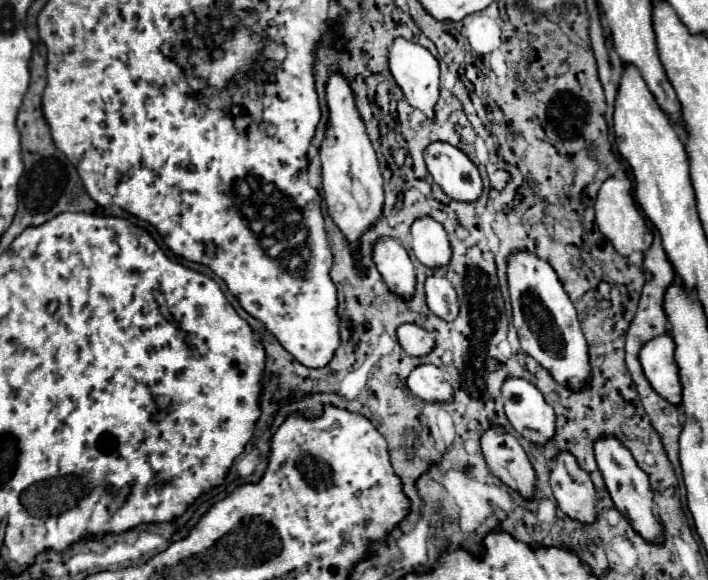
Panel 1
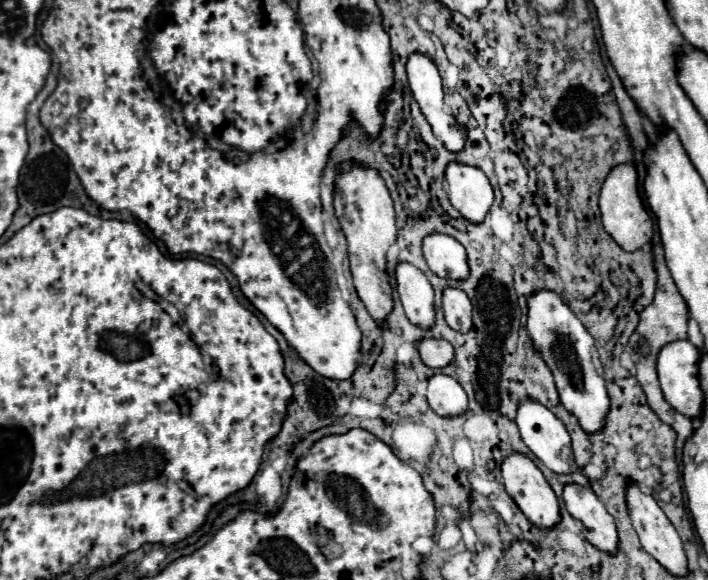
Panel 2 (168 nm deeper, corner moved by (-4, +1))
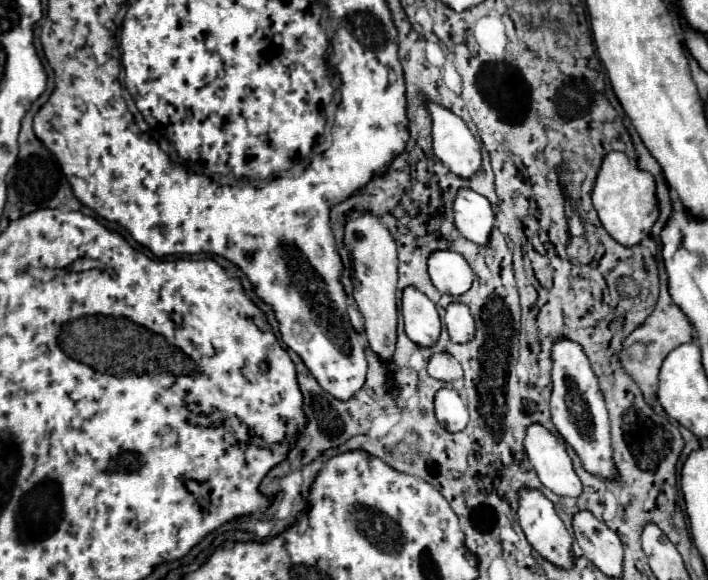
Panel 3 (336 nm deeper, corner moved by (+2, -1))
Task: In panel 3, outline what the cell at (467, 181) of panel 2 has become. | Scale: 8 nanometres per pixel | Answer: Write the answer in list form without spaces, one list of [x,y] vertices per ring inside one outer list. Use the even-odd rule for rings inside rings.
[[[460,188],[454,198],[454,224],[464,238],[486,244],[494,224],[494,210],[482,194],[472,188]]]

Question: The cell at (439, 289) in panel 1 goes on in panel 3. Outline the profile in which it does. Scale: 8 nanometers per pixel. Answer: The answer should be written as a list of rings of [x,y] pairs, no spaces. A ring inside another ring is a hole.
[[[452,302],[446,308],[446,316],[444,316],[448,334],[452,342],[464,344],[474,336],[474,318],[470,314],[470,308],[462,302]]]

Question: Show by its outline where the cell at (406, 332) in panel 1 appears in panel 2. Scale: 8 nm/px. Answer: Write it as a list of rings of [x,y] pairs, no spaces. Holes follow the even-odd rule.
[[[424,338],[420,340],[418,344],[418,350],[420,350],[420,356],[422,356],[422,362],[430,368],[444,368],[448,366],[452,360],[454,360],[454,348],[450,342],[446,340],[436,340],[436,338]]]

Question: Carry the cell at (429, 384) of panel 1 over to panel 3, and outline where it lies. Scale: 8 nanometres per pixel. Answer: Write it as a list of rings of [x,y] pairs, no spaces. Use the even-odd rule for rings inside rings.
[[[440,388],[434,394],[434,410],[438,424],[450,432],[460,432],[468,424],[466,404],[452,388]]]

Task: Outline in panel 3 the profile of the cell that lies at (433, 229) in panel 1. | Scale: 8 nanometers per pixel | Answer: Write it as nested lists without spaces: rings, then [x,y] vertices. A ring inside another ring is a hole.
[[[434,250],[428,258],[428,274],[440,292],[452,296],[464,294],[474,278],[466,258],[452,250]]]

